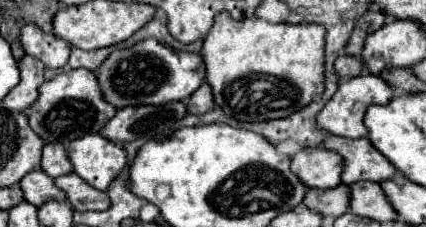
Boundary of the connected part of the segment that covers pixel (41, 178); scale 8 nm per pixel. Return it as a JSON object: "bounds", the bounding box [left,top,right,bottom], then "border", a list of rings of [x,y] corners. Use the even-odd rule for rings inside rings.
{"bounds":[20,169,66,207],"border":[[[38,169],[34,173],[28,173],[20,181],[20,187],[24,191],[24,199],[34,203],[36,207],[40,207],[42,203],[46,203],[50,199],[54,199],[54,201],[64,201],[66,199],[66,193],[56,187],[54,177],[46,175],[42,169]]]}

